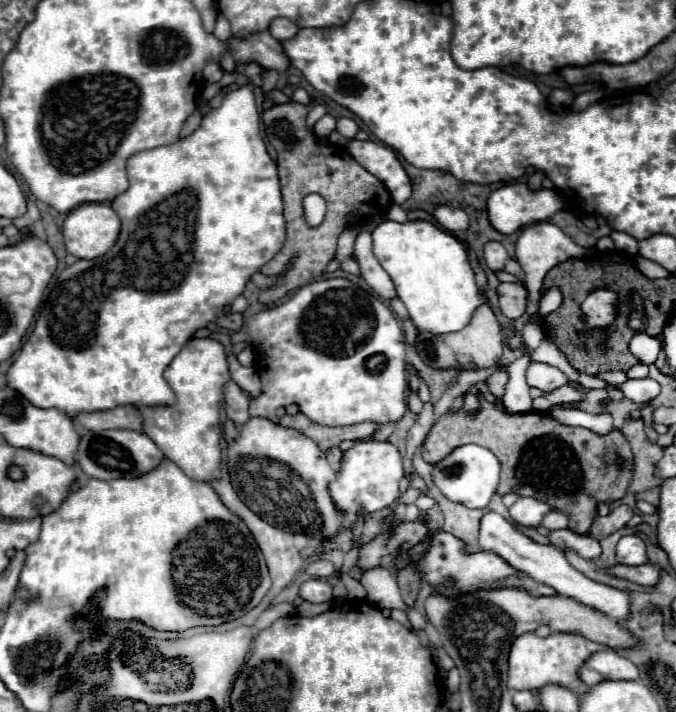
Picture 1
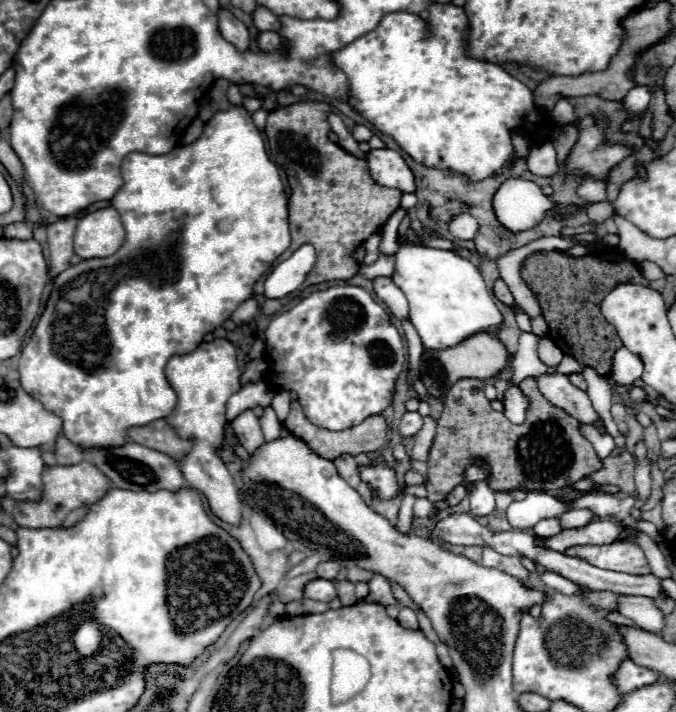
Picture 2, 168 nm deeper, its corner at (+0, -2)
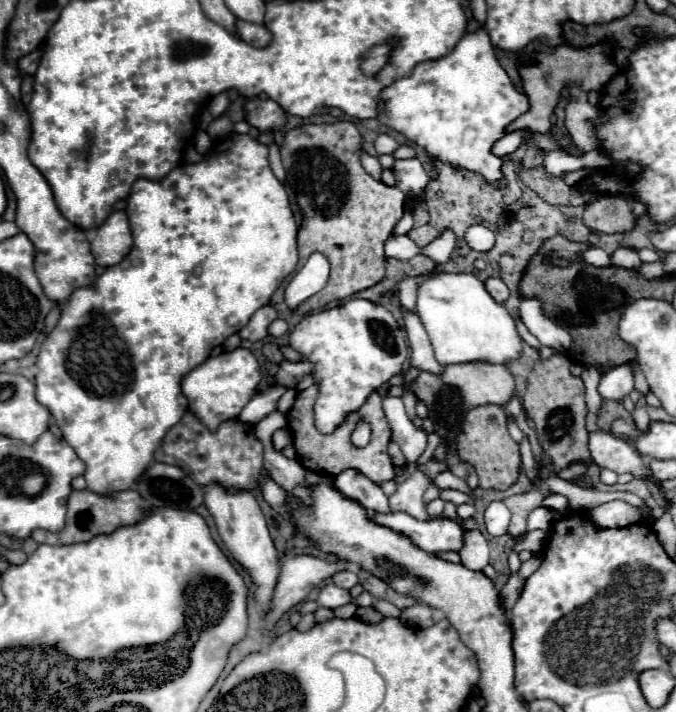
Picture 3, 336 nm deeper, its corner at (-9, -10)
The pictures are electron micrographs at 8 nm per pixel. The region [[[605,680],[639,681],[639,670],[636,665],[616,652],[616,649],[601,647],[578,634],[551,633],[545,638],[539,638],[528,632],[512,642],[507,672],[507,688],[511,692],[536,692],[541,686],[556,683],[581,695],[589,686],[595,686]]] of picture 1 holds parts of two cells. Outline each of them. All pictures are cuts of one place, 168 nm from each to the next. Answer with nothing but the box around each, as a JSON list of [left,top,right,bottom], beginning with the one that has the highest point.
[[507,633,601,695],[578,647,639,686]]

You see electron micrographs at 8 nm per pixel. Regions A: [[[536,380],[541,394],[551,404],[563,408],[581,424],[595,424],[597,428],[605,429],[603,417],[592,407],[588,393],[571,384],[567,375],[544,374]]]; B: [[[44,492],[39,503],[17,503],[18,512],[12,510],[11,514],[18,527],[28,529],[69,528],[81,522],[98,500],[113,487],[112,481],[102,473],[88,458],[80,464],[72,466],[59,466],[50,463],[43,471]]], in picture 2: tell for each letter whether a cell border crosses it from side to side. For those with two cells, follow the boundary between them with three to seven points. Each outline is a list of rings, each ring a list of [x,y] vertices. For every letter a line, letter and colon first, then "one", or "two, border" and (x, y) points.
A: one
B: one

